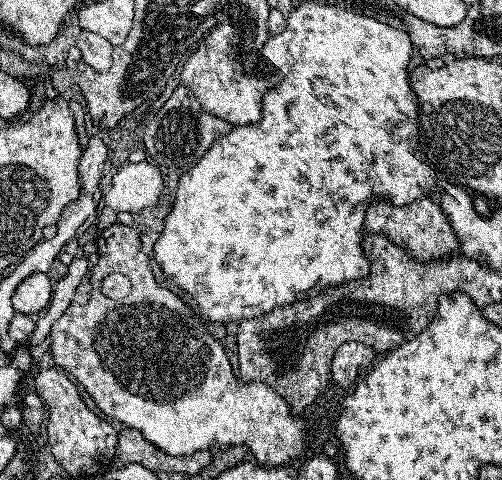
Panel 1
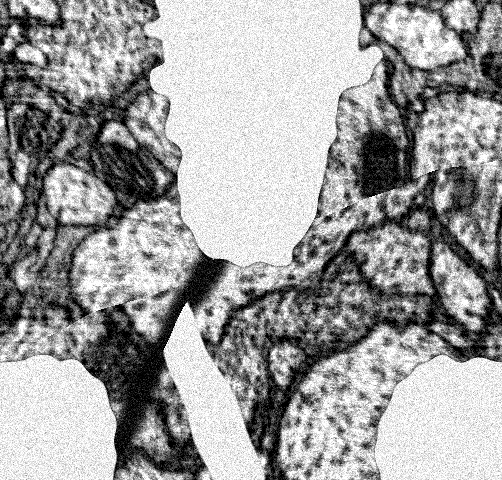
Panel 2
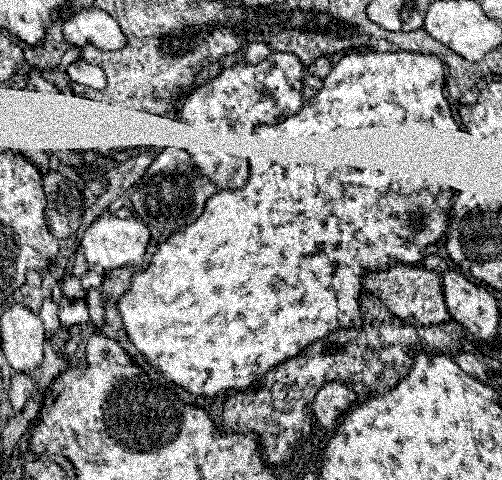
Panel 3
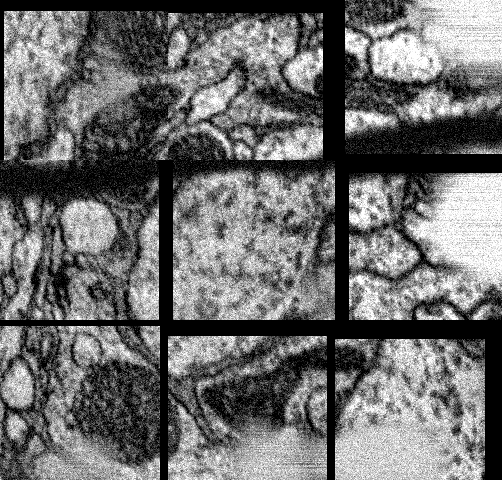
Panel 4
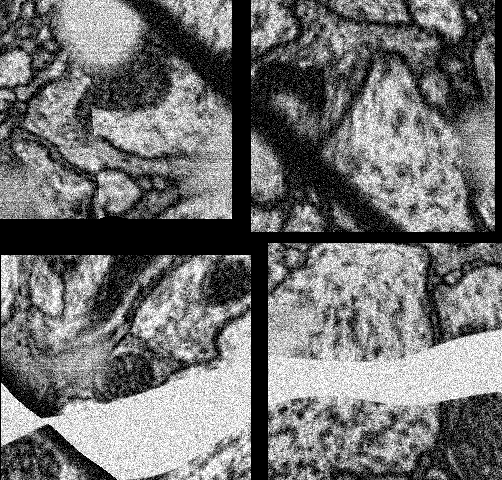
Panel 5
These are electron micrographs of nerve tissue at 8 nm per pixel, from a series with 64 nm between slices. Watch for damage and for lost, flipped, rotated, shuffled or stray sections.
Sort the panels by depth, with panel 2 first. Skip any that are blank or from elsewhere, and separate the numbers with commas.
2, 3, 5, 1, 4

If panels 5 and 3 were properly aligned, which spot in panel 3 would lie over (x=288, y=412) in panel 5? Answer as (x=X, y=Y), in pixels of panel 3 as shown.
(x=297, y=206)

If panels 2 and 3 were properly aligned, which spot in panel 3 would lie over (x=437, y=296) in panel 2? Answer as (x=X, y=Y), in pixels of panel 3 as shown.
(x=459, y=325)

